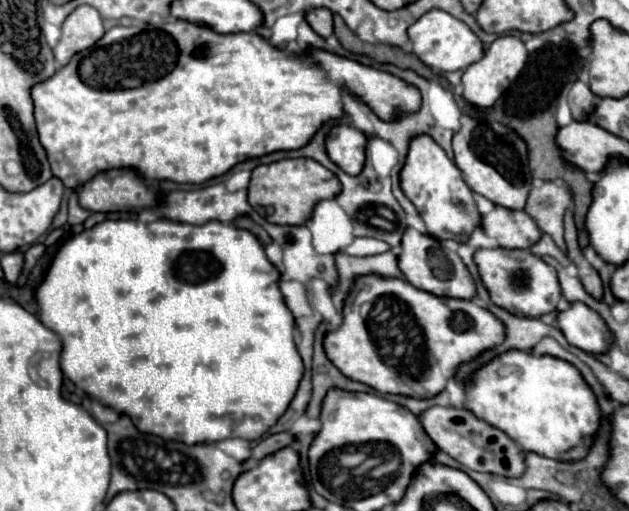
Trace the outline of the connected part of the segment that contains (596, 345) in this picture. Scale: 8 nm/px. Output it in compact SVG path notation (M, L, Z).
M572 302L566 310L560 310L556 326L562 330L568 344L588 354L604 354L612 344L612 334L604 320L580 302Z

